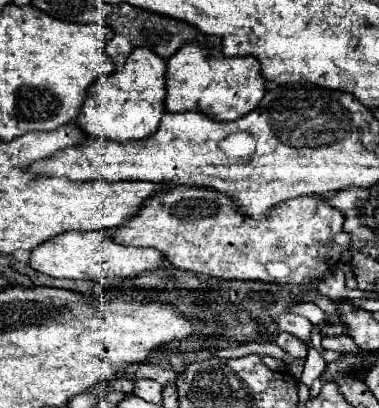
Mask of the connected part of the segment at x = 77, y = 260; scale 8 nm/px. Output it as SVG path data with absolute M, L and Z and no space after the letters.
M62 232L30 254L28 266L52 278L80 278L80 280L106 280L106 278L128 278L132 274L154 270L162 264L162 254L150 248L130 248L116 244L106 232Z

